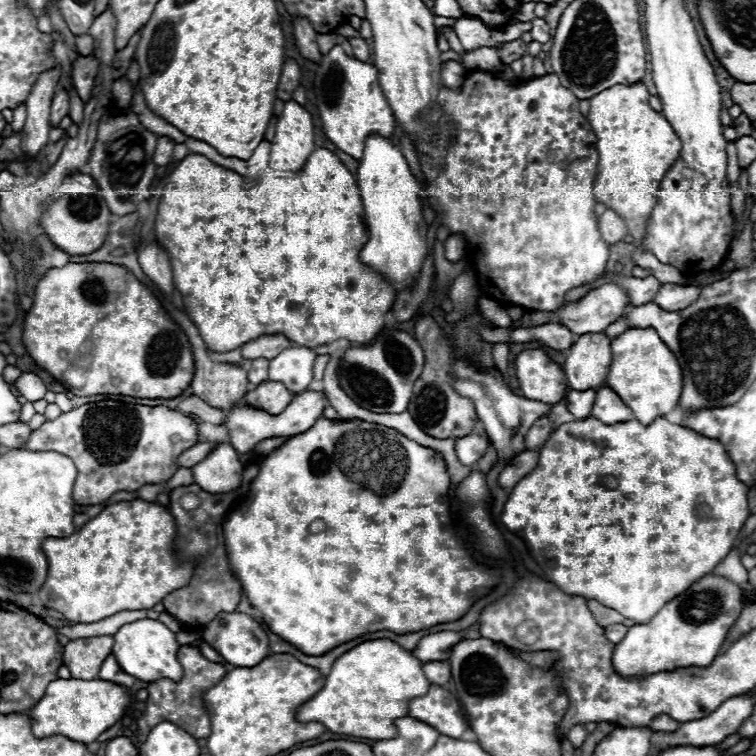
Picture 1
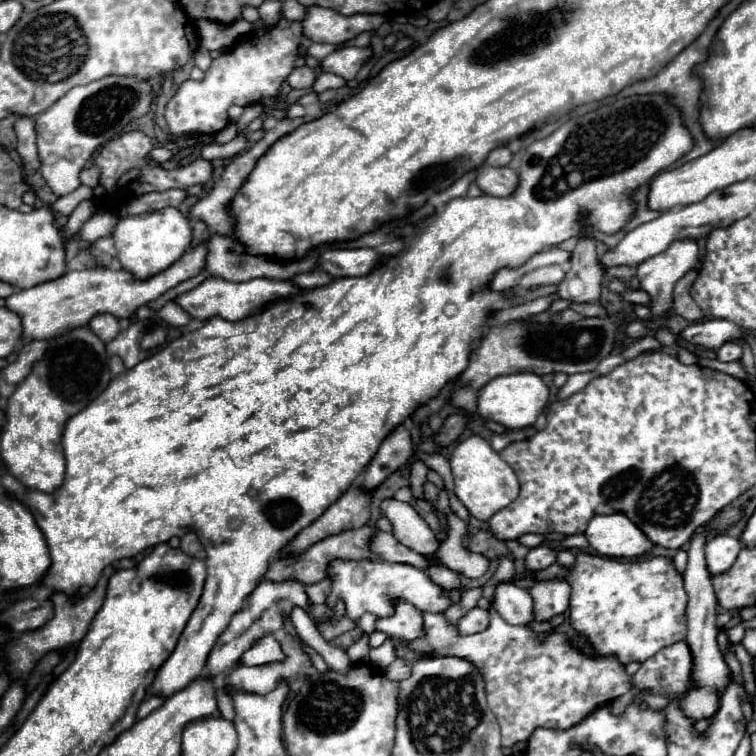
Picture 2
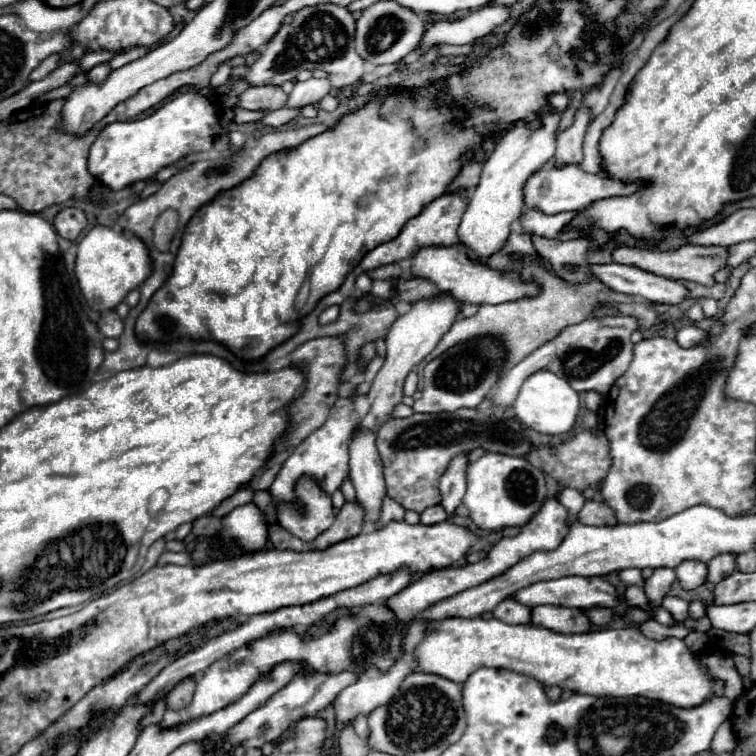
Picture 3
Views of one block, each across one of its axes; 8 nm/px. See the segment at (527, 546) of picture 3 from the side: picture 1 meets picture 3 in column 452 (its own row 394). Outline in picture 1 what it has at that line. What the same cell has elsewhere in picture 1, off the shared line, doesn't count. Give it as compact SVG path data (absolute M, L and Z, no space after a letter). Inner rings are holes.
M570 390L566 400L568 400L568 410L576 416L576 418L584 418L590 414L592 406L594 406L594 398L596 398L596 390L590 392L574 392Z

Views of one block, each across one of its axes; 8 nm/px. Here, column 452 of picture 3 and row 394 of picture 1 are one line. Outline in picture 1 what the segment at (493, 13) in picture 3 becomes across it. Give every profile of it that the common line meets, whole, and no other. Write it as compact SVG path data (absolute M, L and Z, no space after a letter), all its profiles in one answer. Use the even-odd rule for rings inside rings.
M24 372L18 380L16 380L16 390L18 390L18 394L20 396L24 396L28 402L36 402L36 400L42 400L44 398L44 394L48 392L46 390L46 386L44 386L44 382L36 376L36 374L32 374L32 372Z

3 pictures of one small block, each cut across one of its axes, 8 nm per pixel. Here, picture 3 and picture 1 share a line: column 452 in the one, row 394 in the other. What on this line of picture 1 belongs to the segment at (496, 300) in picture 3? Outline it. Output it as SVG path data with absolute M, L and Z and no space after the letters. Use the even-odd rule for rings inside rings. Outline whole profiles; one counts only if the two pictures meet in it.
M262 382L252 392L246 392L242 398L244 404L250 404L254 408L262 408L270 414L280 414L292 400L296 392L290 392L282 382Z

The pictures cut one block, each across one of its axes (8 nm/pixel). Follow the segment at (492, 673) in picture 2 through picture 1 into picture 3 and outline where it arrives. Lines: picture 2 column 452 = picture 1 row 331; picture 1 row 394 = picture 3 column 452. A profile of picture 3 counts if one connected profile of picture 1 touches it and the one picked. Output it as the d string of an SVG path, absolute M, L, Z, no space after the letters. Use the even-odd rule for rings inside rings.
M446 618L436 622L428 636L416 648L418 668L422 672L438 674L448 680L462 684L474 670L478 668L506 668L512 672L534 676L542 686L560 686L566 690L576 690L580 694L592 696L646 696L660 700L670 706L692 708L700 706L700 702L712 698L712 694L724 694L724 684L718 678L708 678L700 662L696 662L694 654L686 648L684 640L680 638L666 638L666 640L650 640L640 634L638 628L624 628L624 630L594 630L586 634L558 634L542 626L534 624L520 624L510 626L496 618Z

